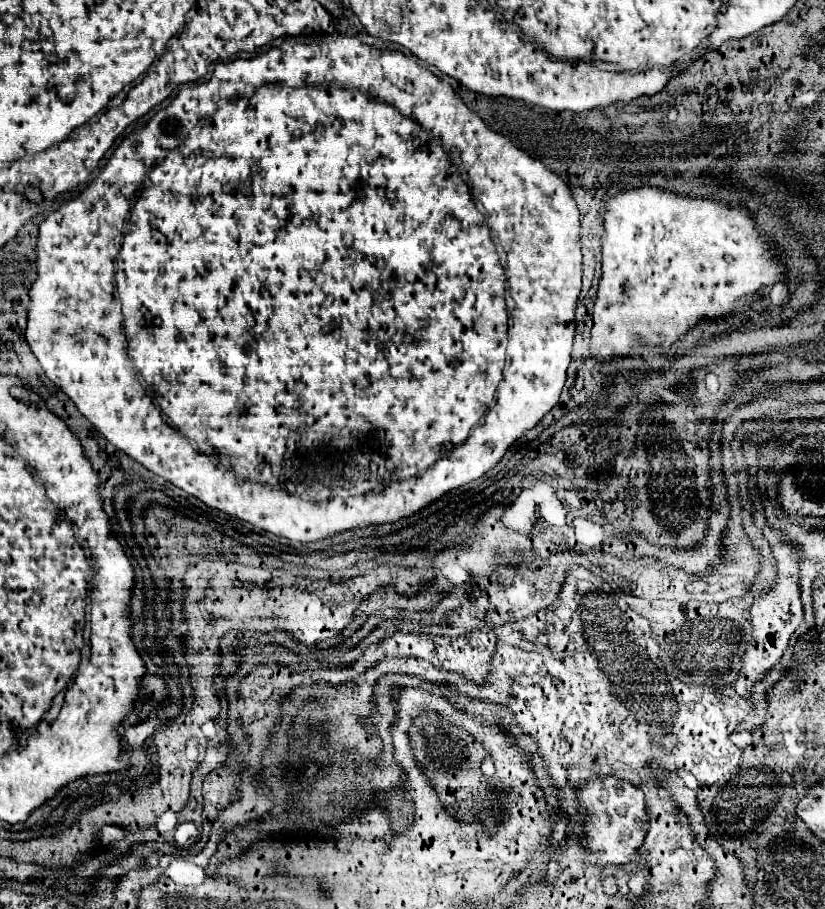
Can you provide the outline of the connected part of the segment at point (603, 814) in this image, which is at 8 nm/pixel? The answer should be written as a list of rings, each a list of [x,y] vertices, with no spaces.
[[[607,776],[603,780],[589,780],[579,786],[581,788],[581,810],[585,812],[585,838],[583,844],[589,852],[585,862],[595,864],[599,868],[607,866],[623,866],[633,860],[635,848],[641,846],[645,836],[645,810],[643,810],[643,792],[633,784],[619,780],[615,776]]]

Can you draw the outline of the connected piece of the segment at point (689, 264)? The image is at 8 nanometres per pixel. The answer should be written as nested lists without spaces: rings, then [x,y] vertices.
[[[637,188],[637,190],[627,190],[623,194],[613,196],[607,202],[607,212],[605,212],[605,234],[603,234],[603,276],[599,282],[597,298],[595,298],[595,308],[593,308],[593,318],[595,324],[591,328],[591,348],[589,354],[599,360],[609,360],[611,356],[621,356],[621,354],[633,354],[635,346],[635,334],[643,338],[643,342],[651,346],[663,346],[665,350],[675,342],[681,334],[685,334],[695,322],[701,318],[713,318],[713,316],[725,316],[725,314],[735,314],[737,310],[745,310],[745,306],[751,306],[753,310],[761,310],[767,306],[773,306],[777,302],[785,302],[787,290],[783,286],[783,268],[775,262],[775,252],[771,246],[763,240],[763,234],[755,230],[753,220],[749,218],[749,212],[741,206],[727,206],[723,202],[711,202],[711,200],[691,200],[691,198],[681,198],[657,188]]]

